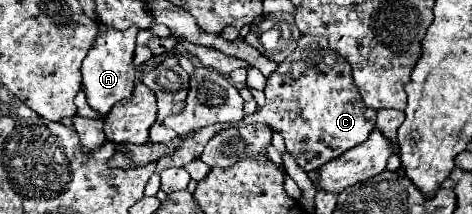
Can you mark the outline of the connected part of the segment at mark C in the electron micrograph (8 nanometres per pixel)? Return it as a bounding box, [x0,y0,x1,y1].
[157,36,375,172]

